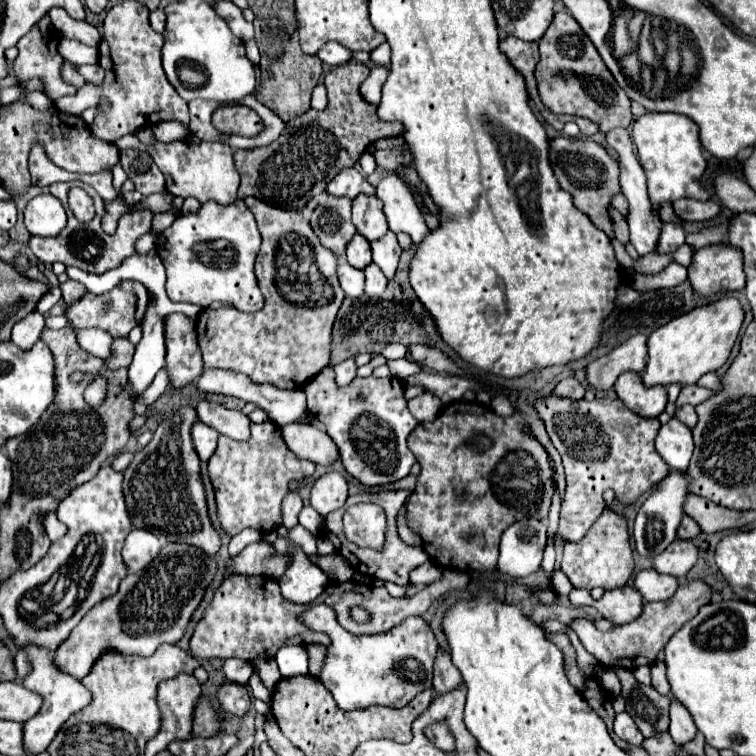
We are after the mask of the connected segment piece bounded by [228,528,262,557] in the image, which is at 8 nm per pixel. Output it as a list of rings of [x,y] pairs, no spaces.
[[[252,528],[244,529],[242,532],[233,536],[228,545],[228,552],[230,557],[237,556],[247,545],[260,541],[262,534]]]

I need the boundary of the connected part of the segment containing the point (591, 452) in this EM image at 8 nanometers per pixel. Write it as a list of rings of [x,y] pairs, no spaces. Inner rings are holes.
[[[546,394],[546,396],[540,396],[540,398],[536,398],[534,402],[532,402],[532,406],[534,406],[534,410],[538,412],[538,416],[544,420],[544,424],[546,424],[546,430],[548,430],[548,434],[550,434],[550,440],[554,442],[554,446],[558,448],[558,452],[560,452],[560,456],[562,456],[562,462],[564,462],[564,472],[566,472],[566,496],[562,498],[562,512],[560,512],[560,526],[558,526],[558,534],[566,540],[566,542],[578,542],[578,540],[582,540],[582,536],[588,532],[588,528],[594,524],[594,520],[600,516],[600,512],[604,510],[604,500],[602,500],[602,494],[604,494],[604,490],[608,490],[608,488],[612,488],[614,492],[616,492],[616,498],[620,498],[622,502],[626,502],[626,504],[630,504],[630,502],[634,502],[636,498],[640,498],[646,490],[652,490],[668,472],[670,472],[670,466],[660,458],[660,454],[656,452],[656,448],[654,448],[654,438],[656,438],[656,432],[658,432],[658,428],[660,428],[660,422],[656,420],[656,418],[642,418],[642,416],[638,416],[638,414],[634,414],[632,410],[628,410],[626,406],[624,406],[624,402],[622,400],[610,400],[610,398],[594,398],[592,402],[588,402],[588,400],[564,400],[564,398],[560,398],[560,396],[552,396],[552,394]]]

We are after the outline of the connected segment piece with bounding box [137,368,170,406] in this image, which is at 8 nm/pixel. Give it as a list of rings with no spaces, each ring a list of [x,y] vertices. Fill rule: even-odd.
[[[162,368],[160,372],[155,376],[152,384],[148,388],[139,394],[137,402],[146,404],[149,406],[153,404],[162,394],[164,394],[170,387],[170,380],[166,374],[166,370]]]

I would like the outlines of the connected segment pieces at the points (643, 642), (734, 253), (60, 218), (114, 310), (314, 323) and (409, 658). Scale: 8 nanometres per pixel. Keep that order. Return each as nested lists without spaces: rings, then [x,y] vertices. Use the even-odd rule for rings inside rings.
[[[700,580],[694,582],[686,582],[680,584],[676,594],[670,600],[664,602],[646,602],[644,604],[644,612],[640,614],[640,618],[636,618],[630,624],[624,626],[616,626],[610,632],[600,632],[590,620],[584,618],[576,618],[570,622],[570,628],[578,634],[582,646],[604,666],[614,666],[616,662],[626,662],[626,660],[634,660],[636,664],[652,664],[658,656],[658,652],[664,648],[664,644],[672,638],[674,632],[680,630],[680,626],[684,626],[688,620],[692,620],[700,606],[710,602],[710,586],[706,586]]]
[[[710,244],[696,250],[692,264],[688,266],[688,280],[694,290],[710,294],[732,294],[746,284],[742,272],[742,256],[732,244]]]
[[[44,192],[28,202],[24,224],[34,236],[56,236],[66,226],[66,210],[56,196]]]
[[[126,280],[126,282],[118,284],[110,294],[96,296],[92,292],[88,292],[80,302],[76,302],[68,308],[66,316],[72,322],[72,326],[98,326],[98,328],[106,330],[108,334],[112,334],[114,338],[126,338],[128,332],[142,322],[144,308],[148,306],[148,298],[144,298],[144,292],[142,292],[142,300],[138,300],[134,286],[136,286],[136,282]]]
[[[246,198],[246,204],[256,216],[256,224],[262,234],[262,246],[256,258],[256,278],[266,304],[262,310],[252,314],[240,312],[236,308],[206,308],[196,318],[196,334],[204,356],[204,368],[244,372],[254,382],[268,382],[276,388],[300,388],[328,366],[332,344],[330,330],[344,300],[344,290],[340,288],[336,276],[338,256],[320,244],[318,236],[312,232],[300,210],[272,208],[258,198]],[[300,242],[312,244],[316,264],[324,278],[324,286],[314,288],[318,292],[306,294],[306,280],[302,282],[296,274],[300,264]]]
[[[316,604],[302,614],[302,620],[308,628],[326,632],[332,640],[318,678],[332,692],[336,704],[342,710],[350,712],[374,704],[404,708],[416,694],[432,686],[432,664],[438,644],[432,628],[424,618],[410,616],[408,620],[402,620],[398,626],[394,626],[390,632],[362,636],[346,632],[334,618],[334,610],[326,604]]]

